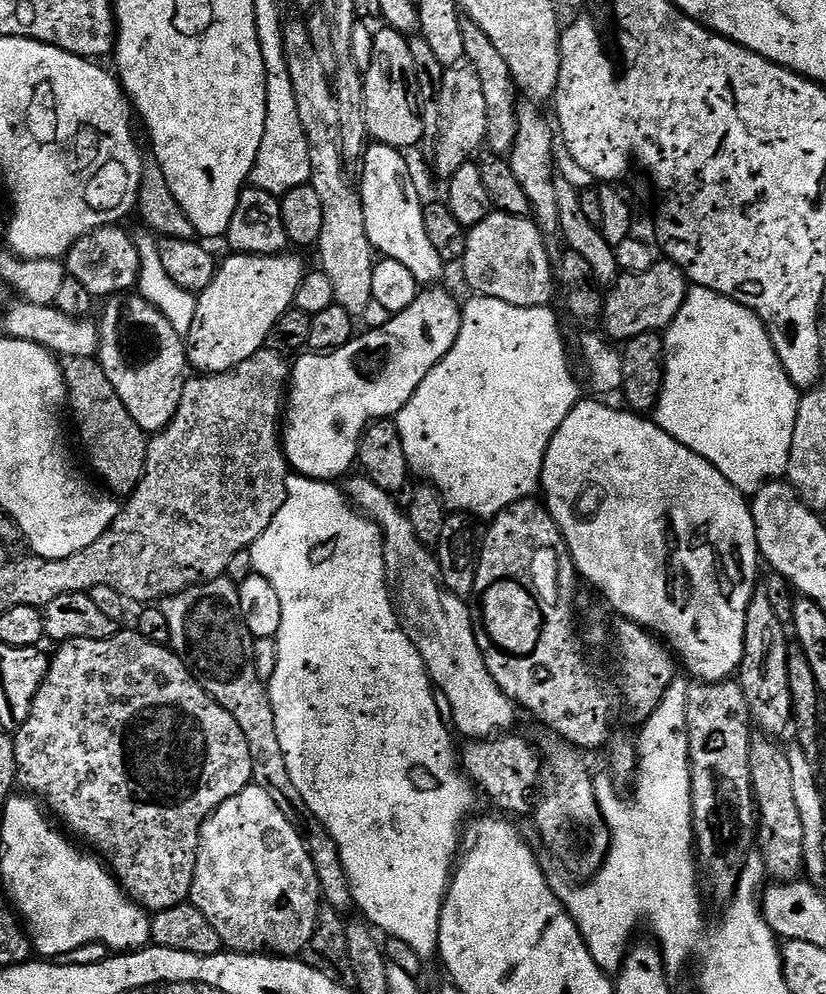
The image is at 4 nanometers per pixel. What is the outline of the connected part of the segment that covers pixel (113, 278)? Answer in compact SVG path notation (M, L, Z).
M123 227L96 228L78 238L66 257L67 275L73 276L94 298L115 298L128 294L140 283L140 255L135 239L123 232Z

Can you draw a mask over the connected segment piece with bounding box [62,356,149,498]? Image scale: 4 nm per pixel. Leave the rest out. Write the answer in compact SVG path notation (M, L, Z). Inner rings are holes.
M69 356L63 361L64 384L68 388L67 407L70 416L76 419L76 428L80 431L80 440L84 443L84 452L92 463L92 468L104 479L103 487L109 493L120 498L131 496L139 486L146 470L149 437L130 418L122 398L114 394L110 378L102 366L87 356Z

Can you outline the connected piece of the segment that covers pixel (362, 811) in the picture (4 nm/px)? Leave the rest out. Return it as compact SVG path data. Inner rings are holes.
M289 475L286 482L287 498L282 502L278 514L274 514L268 529L253 542L250 549L253 573L266 578L266 582L274 586L275 592L278 593L278 603L282 605L282 626L278 626L278 634L275 636L277 665L274 667L273 677L266 683L272 707L272 721L278 732L278 746L282 748L290 782L294 782L294 790L298 790L312 817L328 831L329 838L340 850L340 864L344 867L345 878L348 879L348 886L352 891L355 911L360 911L365 916L361 917L373 929L381 928L386 934L385 937L406 942L406 946L410 946L410 950L418 954L420 961L435 961L438 956L436 934L440 910L444 905L444 895L448 893L450 877L462 848L462 829L473 815L471 812L476 804L477 793L468 777L458 767L458 752L457 749L456 752L452 749L453 733L446 727L445 717L444 720L440 717L441 705L422 662L422 654L418 654L418 650L412 645L407 634L400 629L400 623L396 620L396 611L393 610L392 599L388 596L384 569L384 537L367 516L361 516L352 507L343 491L338 492L334 488L336 487L314 486L314 481L310 478Z

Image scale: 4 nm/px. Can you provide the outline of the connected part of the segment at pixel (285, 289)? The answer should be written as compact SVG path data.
M228 254L225 260L219 261L214 282L196 296L194 322L186 337L189 365L197 373L215 374L229 372L231 368L249 360L258 354L268 343L270 330L282 314L286 314L295 305L296 291L302 282L306 265L296 256L281 254L279 256L242 256Z

